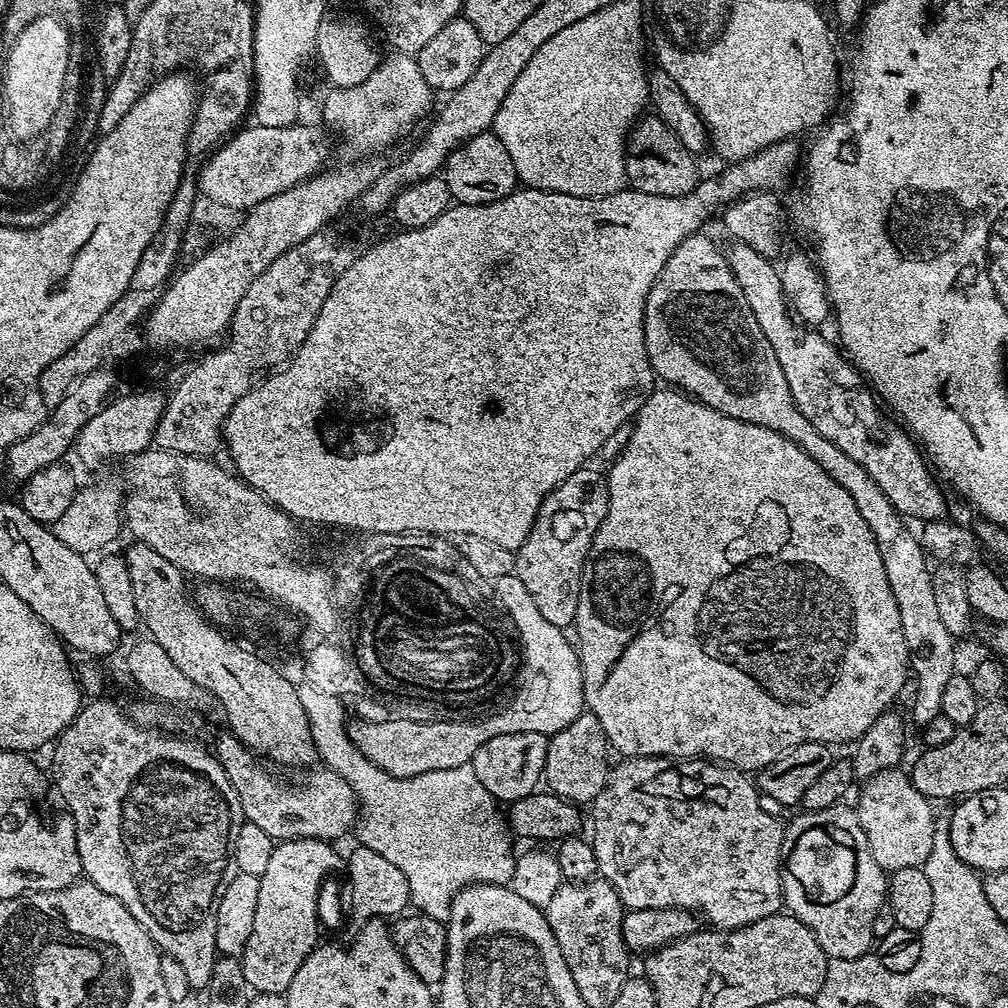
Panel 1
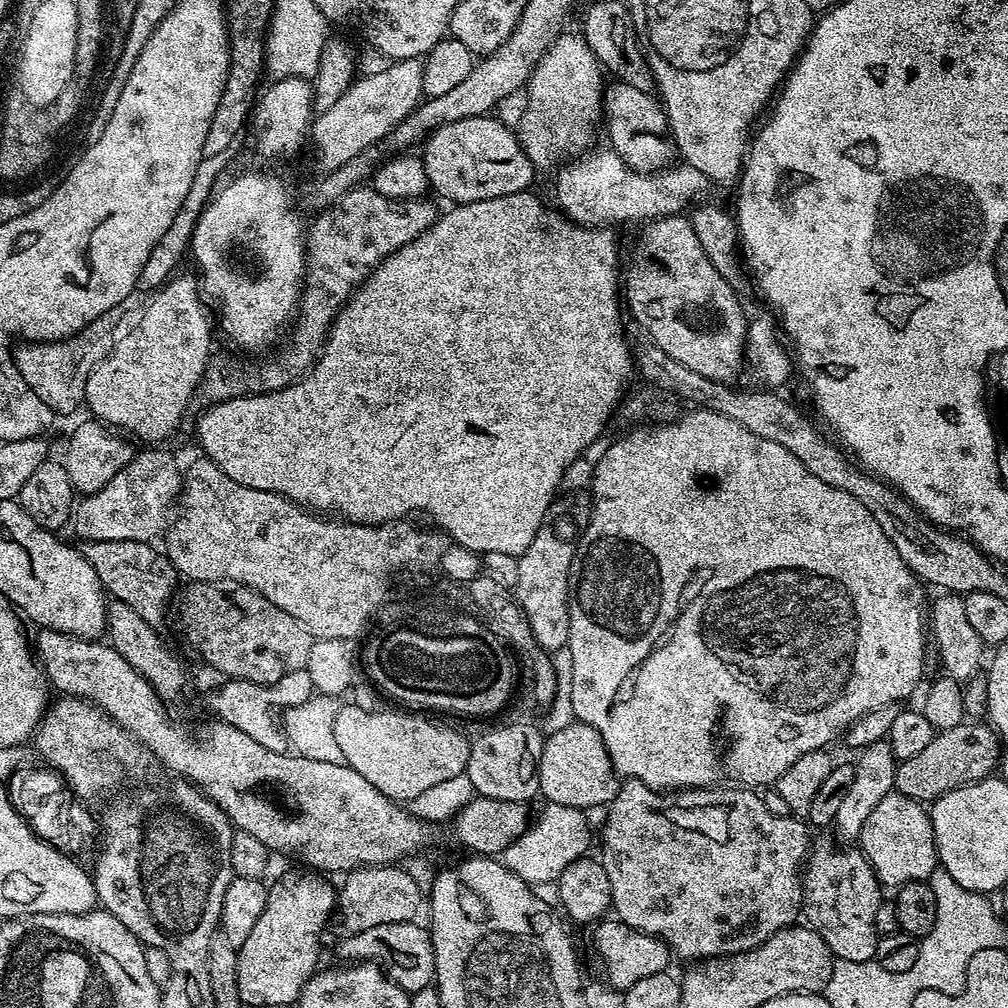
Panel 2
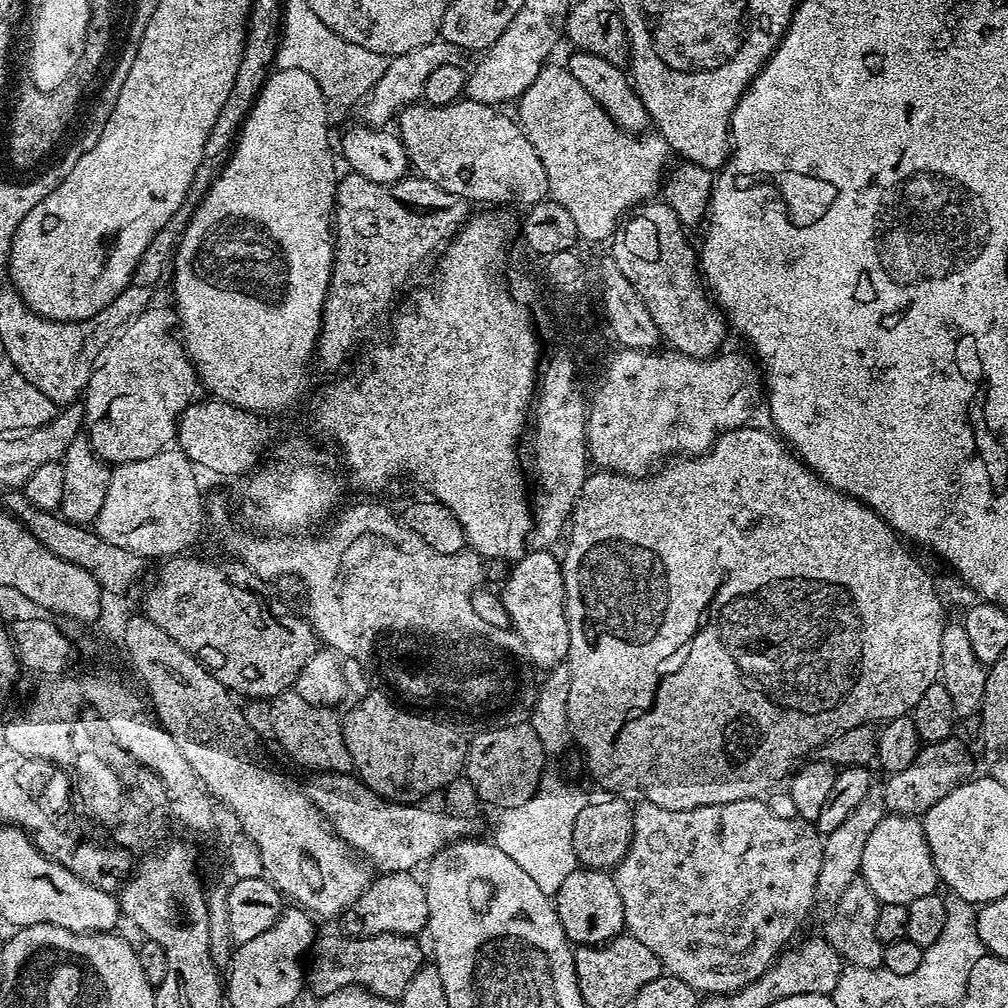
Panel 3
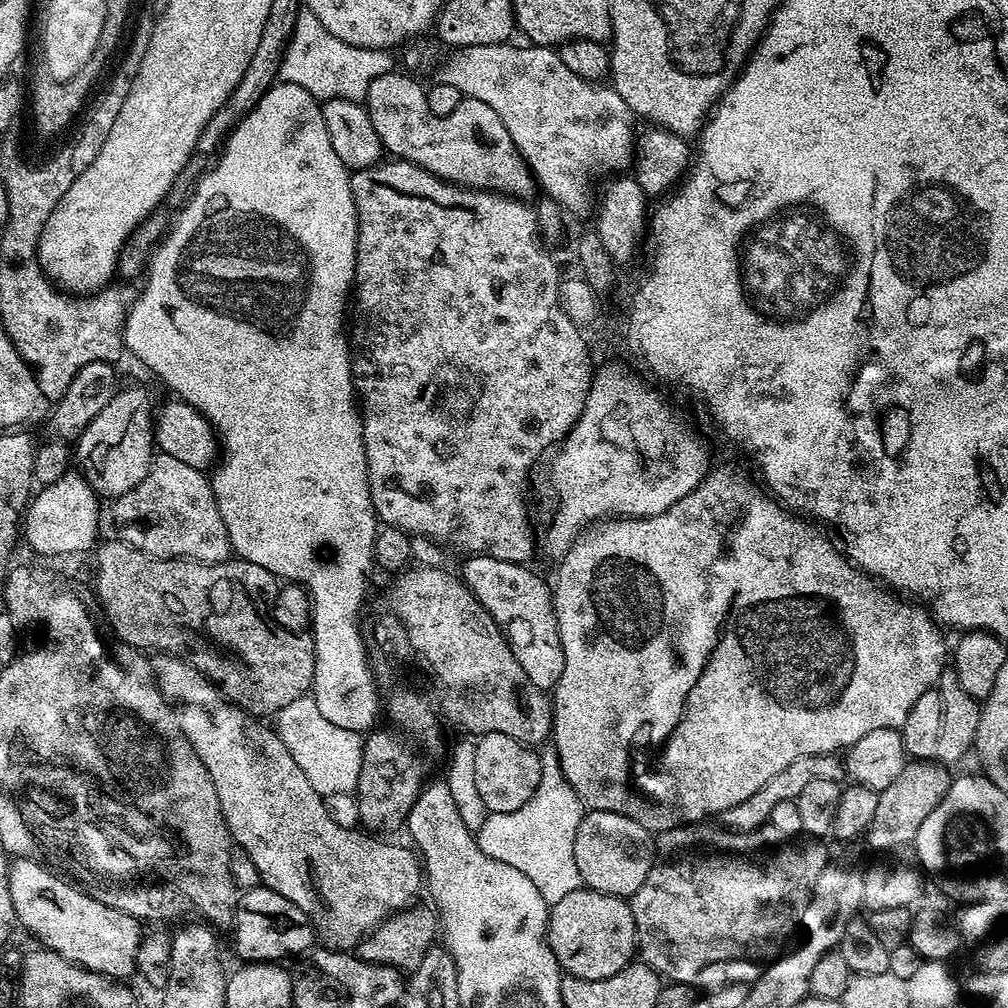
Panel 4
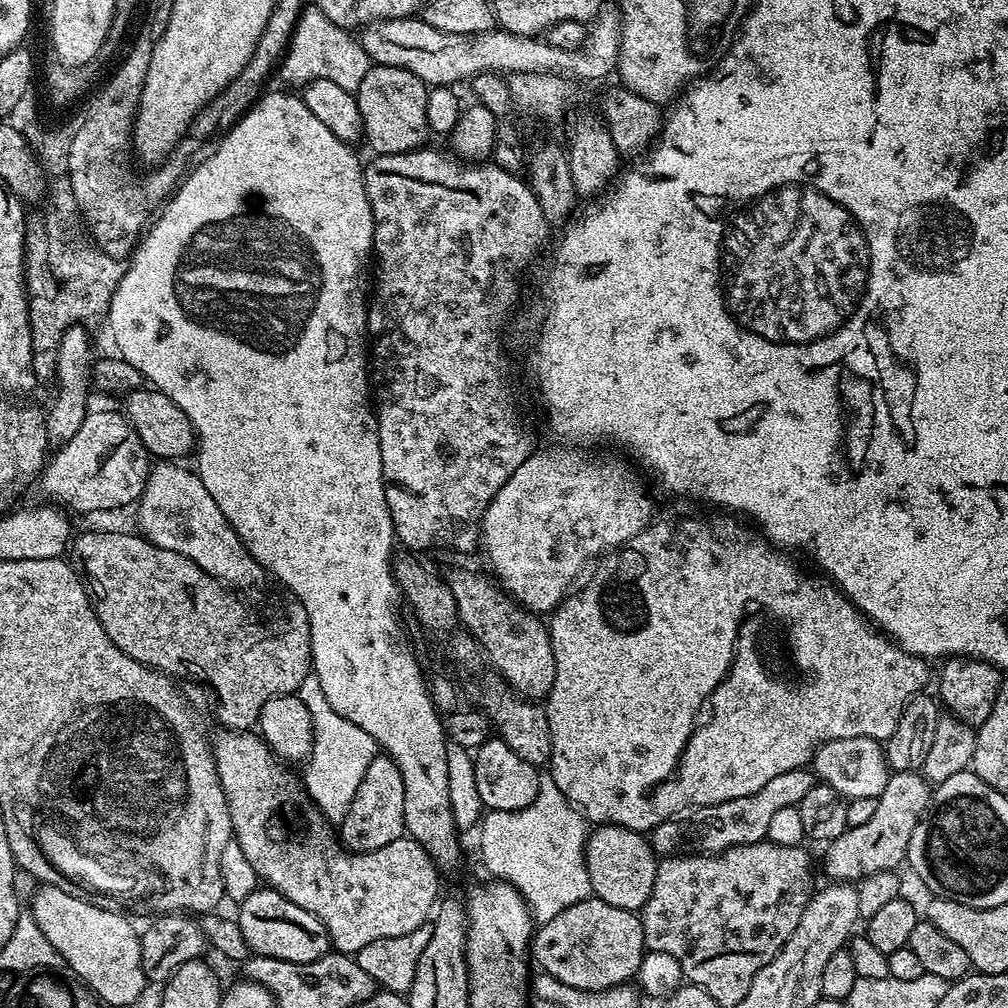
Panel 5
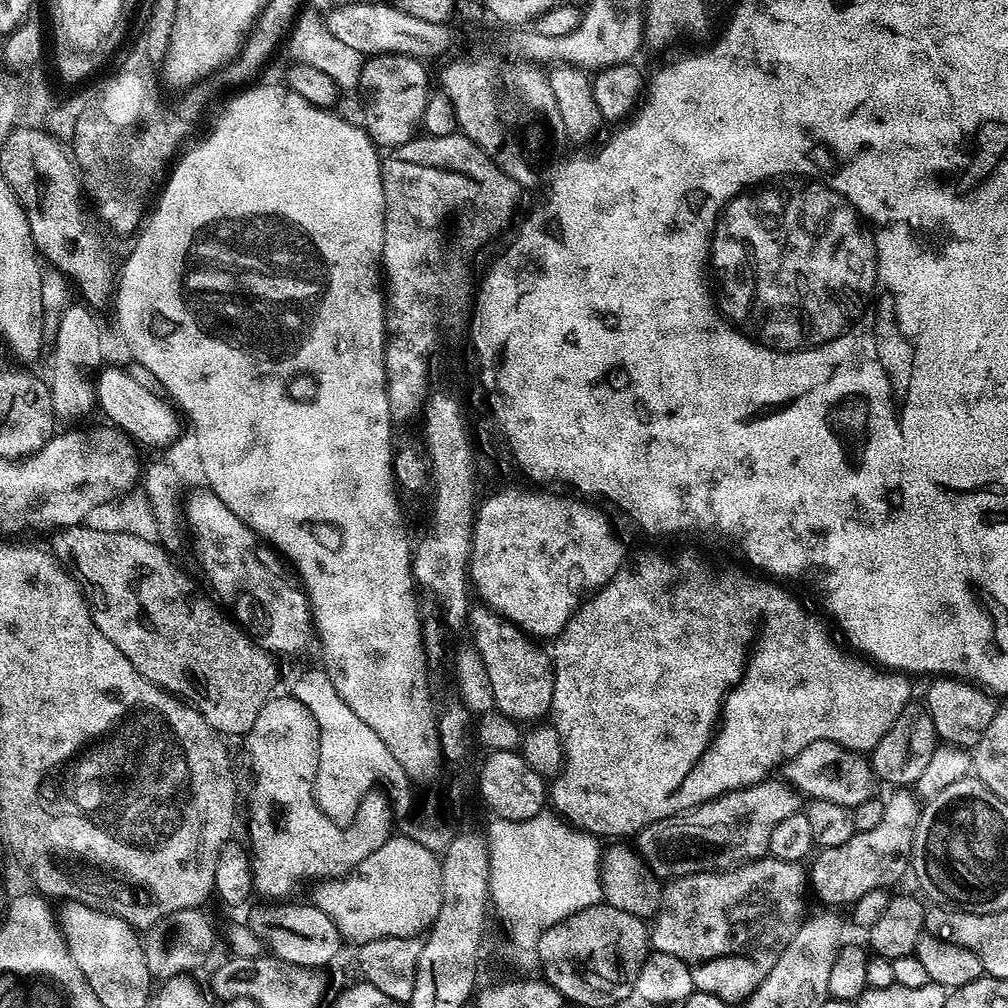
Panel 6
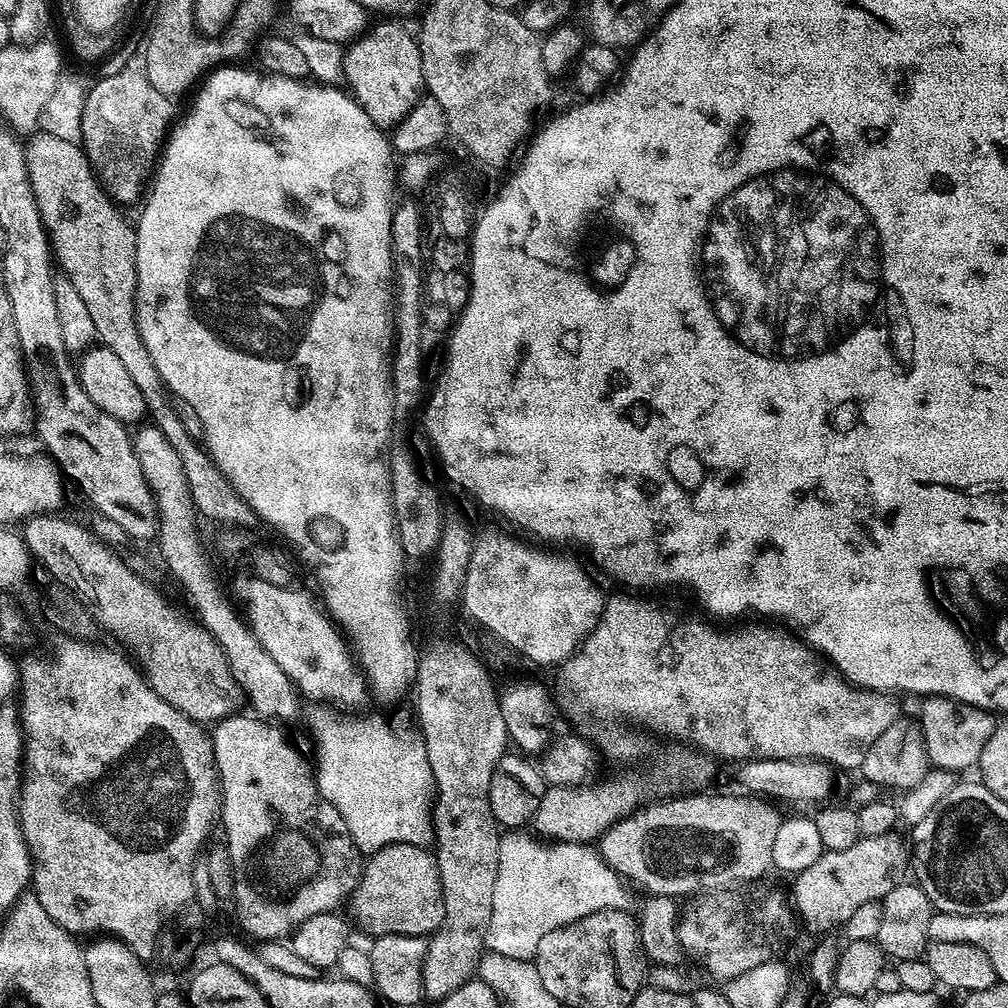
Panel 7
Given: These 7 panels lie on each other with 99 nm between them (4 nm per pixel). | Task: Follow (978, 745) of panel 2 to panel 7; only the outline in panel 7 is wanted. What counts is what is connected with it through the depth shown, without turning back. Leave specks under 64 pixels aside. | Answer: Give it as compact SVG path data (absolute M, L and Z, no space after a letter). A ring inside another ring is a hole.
M896 834L880 837L861 836L854 846L846 850L825 850L806 870L795 873L790 900L797 917L812 932L828 934L839 929L854 914L866 906L866 902L883 901L895 884L901 883L900 876L910 864L910 852Z

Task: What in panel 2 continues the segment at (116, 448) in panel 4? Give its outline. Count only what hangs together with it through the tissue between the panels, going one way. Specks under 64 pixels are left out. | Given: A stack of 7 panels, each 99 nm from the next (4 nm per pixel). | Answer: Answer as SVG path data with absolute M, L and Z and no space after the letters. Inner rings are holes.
M179 276L149 299L153 300L145 306L136 325L113 343L112 351L86 382L84 404L92 411L89 413L129 437L166 439L179 426L210 367L208 347L212 344L213 317L208 317L208 308L200 301L198 280Z

